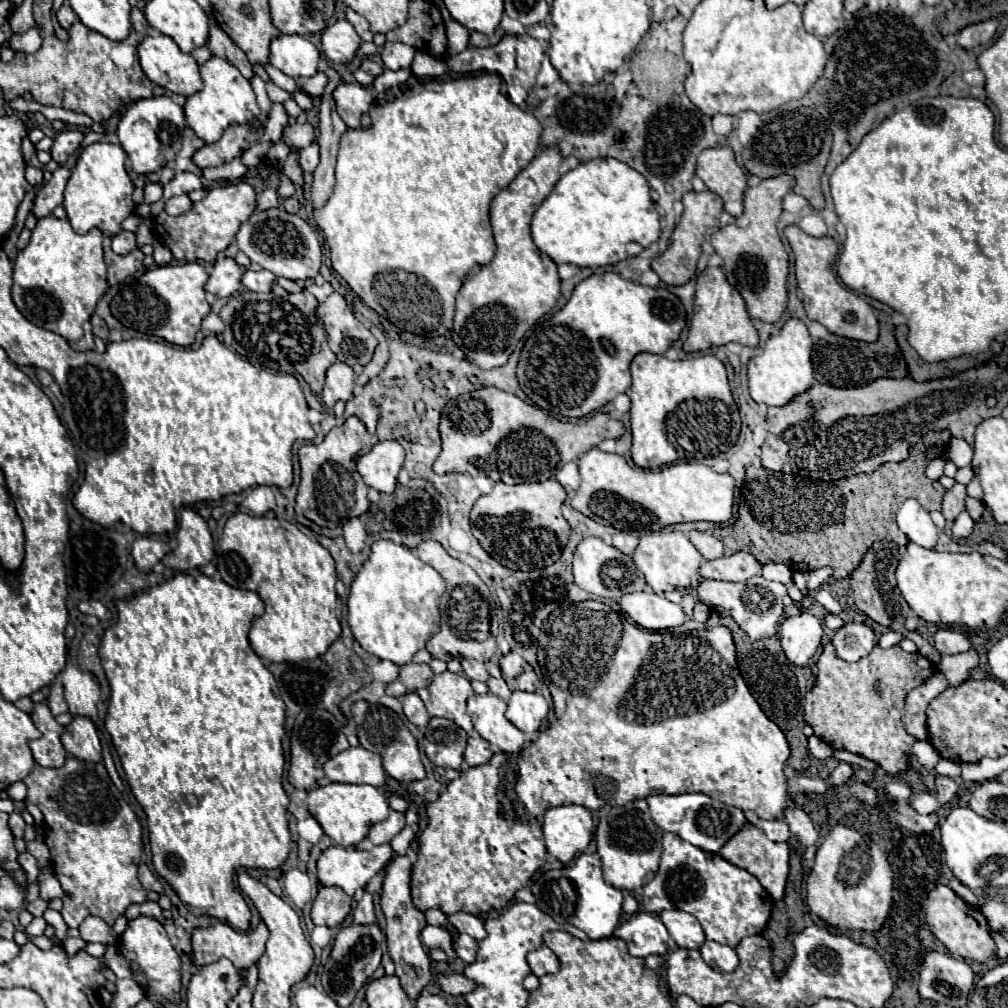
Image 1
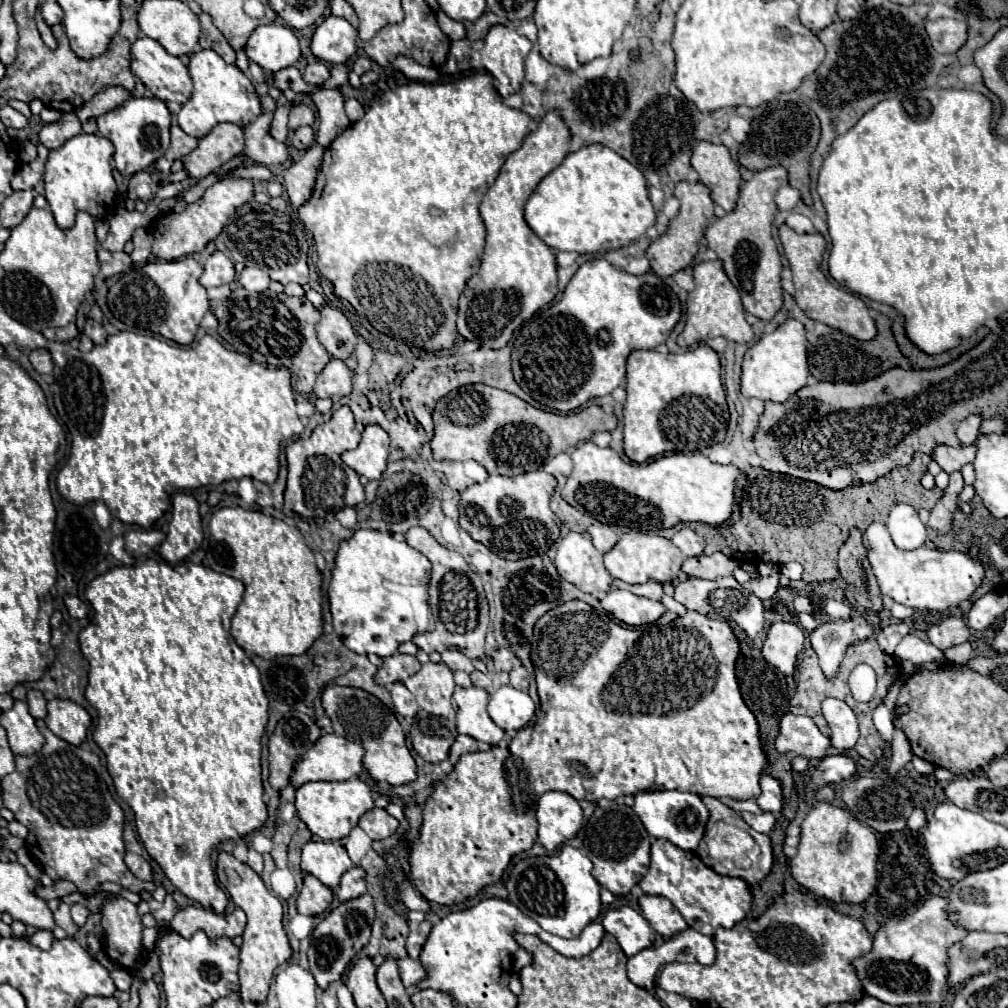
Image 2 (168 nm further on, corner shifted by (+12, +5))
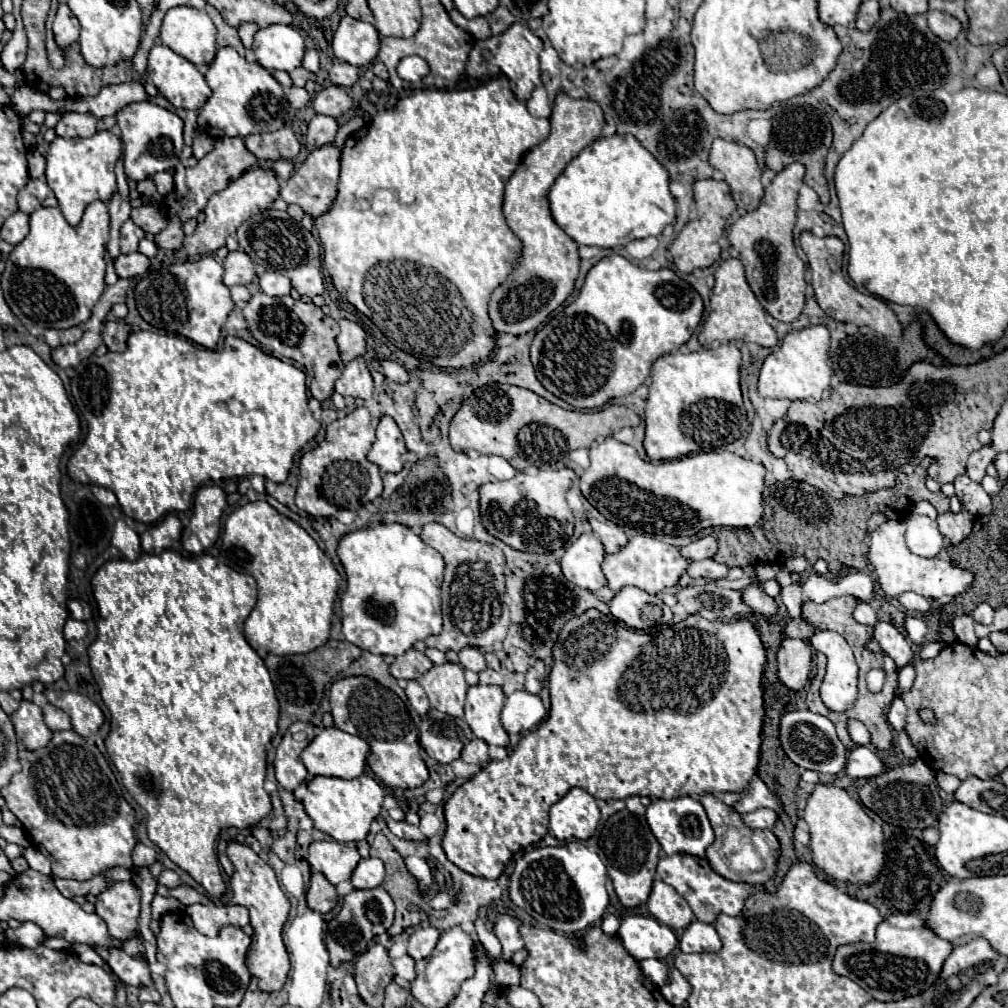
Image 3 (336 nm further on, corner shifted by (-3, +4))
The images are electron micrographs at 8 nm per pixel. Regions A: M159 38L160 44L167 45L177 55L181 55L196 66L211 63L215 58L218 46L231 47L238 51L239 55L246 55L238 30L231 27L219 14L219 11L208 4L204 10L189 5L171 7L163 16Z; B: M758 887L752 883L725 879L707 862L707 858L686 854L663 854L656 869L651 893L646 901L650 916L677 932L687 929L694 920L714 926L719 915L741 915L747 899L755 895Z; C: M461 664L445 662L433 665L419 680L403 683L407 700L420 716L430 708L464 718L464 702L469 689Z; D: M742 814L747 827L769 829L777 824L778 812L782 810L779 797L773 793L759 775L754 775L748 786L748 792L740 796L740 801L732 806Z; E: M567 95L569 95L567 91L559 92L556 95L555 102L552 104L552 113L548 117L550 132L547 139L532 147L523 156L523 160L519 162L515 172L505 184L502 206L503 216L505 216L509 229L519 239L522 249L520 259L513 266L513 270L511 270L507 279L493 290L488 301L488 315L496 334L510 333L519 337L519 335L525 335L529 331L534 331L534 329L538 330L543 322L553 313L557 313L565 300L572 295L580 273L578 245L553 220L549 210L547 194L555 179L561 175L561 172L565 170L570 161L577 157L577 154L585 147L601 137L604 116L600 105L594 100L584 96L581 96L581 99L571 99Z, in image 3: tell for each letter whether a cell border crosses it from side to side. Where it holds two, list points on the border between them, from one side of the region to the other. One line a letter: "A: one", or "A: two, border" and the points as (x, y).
A: two, border (204, 9), (217, 32), (215, 41), (218, 45)
B: two, border (656, 879), (659, 878), (666, 882), (688, 904), (696, 919)
C: two, border (418, 680), (418, 684), (424, 690), (430, 707)
D: two, border (778, 811), (771, 808), (758, 808), (742, 814)
E: one

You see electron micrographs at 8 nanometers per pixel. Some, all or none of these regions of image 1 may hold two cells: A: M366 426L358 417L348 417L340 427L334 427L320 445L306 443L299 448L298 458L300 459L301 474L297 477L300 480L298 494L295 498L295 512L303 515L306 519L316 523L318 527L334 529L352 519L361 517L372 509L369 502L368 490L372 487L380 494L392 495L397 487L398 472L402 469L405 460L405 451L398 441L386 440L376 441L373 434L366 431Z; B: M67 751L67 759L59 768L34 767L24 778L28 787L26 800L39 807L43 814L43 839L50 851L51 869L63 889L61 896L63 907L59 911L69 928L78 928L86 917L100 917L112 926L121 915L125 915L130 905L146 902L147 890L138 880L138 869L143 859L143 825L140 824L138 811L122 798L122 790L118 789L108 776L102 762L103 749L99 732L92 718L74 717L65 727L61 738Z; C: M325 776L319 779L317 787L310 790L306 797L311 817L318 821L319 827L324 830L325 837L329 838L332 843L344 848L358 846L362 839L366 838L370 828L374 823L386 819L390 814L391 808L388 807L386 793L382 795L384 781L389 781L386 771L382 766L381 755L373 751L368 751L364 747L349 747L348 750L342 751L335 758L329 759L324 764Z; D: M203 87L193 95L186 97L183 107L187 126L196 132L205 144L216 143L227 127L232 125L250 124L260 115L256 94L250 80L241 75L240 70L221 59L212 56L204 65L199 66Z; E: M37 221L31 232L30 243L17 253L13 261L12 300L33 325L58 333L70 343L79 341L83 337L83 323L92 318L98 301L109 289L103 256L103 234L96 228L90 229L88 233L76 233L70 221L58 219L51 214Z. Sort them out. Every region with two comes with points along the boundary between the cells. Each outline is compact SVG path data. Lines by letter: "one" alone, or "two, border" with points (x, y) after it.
A: two, border (376, 441), (369, 451), (362, 454), (355, 461), (357, 472), (363, 482), (369, 487)
B: two, border (67, 756), (71, 755), (79, 760), (88, 762), (101, 762)
C: two, border (317, 786), (331, 781), (357, 784), (367, 783), (381, 789)
D: one
E: one

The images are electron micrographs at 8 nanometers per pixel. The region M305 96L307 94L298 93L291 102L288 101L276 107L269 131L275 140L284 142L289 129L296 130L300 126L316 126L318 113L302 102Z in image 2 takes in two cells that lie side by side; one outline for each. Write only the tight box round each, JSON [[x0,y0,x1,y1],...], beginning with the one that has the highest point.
[[269,93,307,142],[289,102,318,130]]

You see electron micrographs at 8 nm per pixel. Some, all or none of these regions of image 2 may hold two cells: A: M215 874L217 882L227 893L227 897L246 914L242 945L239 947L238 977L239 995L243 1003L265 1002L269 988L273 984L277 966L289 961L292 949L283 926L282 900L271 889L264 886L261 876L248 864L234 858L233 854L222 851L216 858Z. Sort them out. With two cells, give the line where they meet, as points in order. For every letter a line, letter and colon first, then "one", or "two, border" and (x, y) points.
A: one

